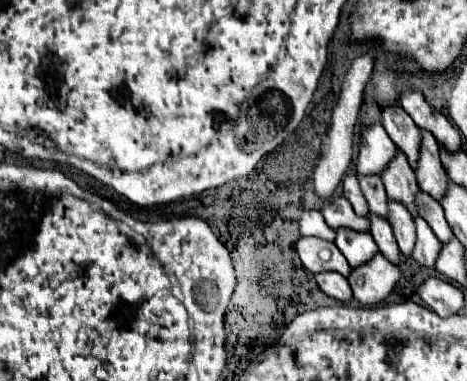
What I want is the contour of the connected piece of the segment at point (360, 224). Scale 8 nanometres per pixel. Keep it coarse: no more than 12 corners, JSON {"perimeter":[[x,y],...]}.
{"perimeter":[[333,197],[321,209],[331,229],[369,231],[369,219],[353,213],[345,197]]}

